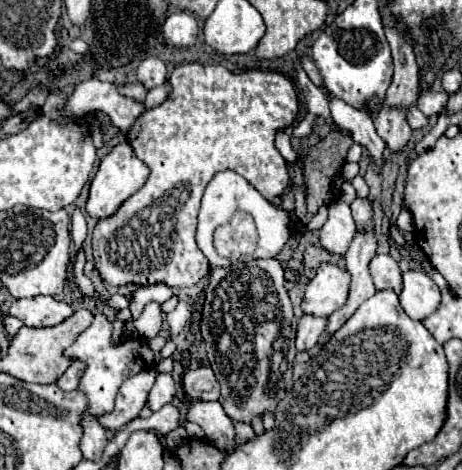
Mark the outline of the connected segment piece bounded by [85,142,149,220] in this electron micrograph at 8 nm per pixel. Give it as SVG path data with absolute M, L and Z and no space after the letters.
M119 142L99 164L99 170L91 182L91 190L89 190L89 198L85 204L85 210L91 218L95 220L103 220L109 218L111 214L115 214L115 210L119 210L119 206L131 198L131 194L139 192L143 188L143 184L147 182L149 176L149 168L133 154L131 146L127 142Z

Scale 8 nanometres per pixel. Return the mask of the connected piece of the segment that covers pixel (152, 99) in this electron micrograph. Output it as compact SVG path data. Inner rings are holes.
M166 81L161 86L158 86L147 93L144 105L146 109L153 108L158 106L167 98L167 94L169 94L169 82Z

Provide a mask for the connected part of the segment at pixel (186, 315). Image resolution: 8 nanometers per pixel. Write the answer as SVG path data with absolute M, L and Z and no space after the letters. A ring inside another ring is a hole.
M179 302L177 308L171 314L167 314L167 322L169 322L171 332L179 334L183 330L183 326L189 322L189 318L191 318L191 306L189 306L189 302Z

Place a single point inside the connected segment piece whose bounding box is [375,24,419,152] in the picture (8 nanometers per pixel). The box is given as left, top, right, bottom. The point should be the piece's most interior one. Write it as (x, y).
(391, 124)

